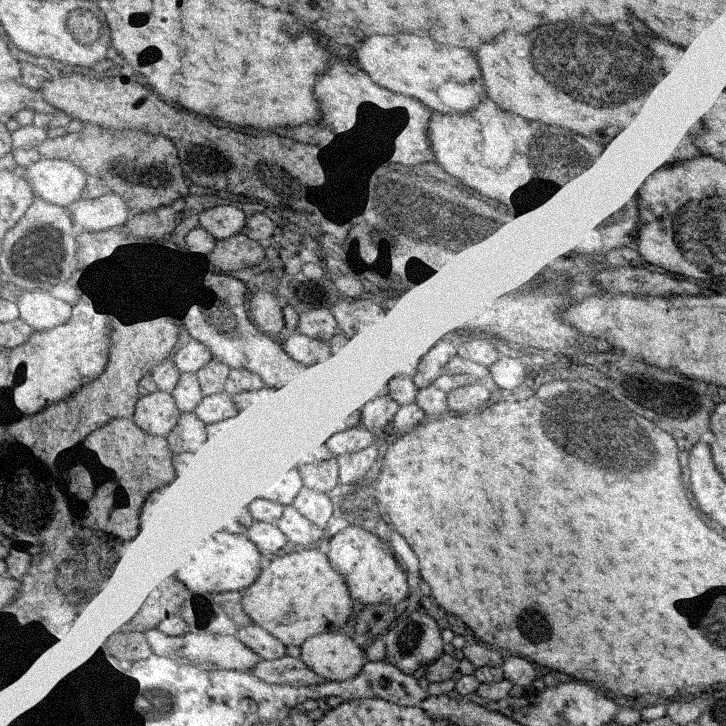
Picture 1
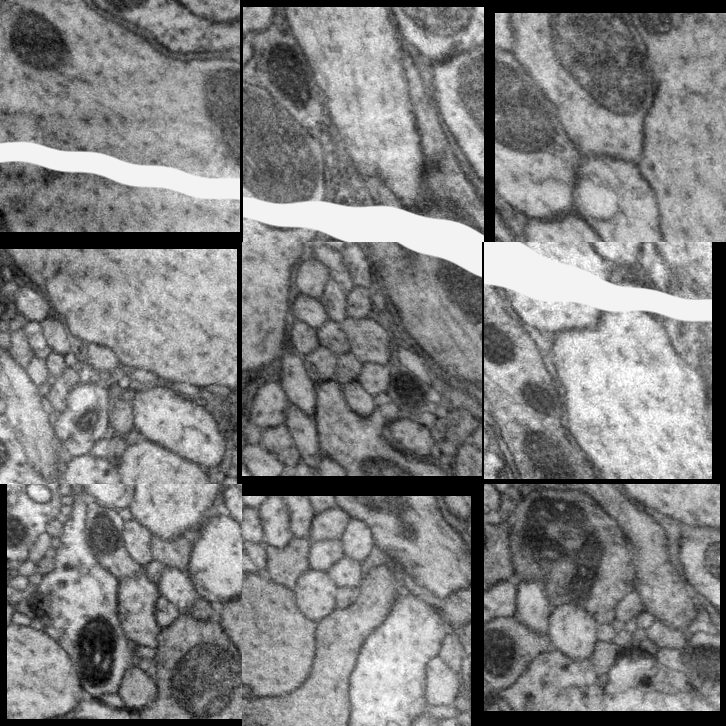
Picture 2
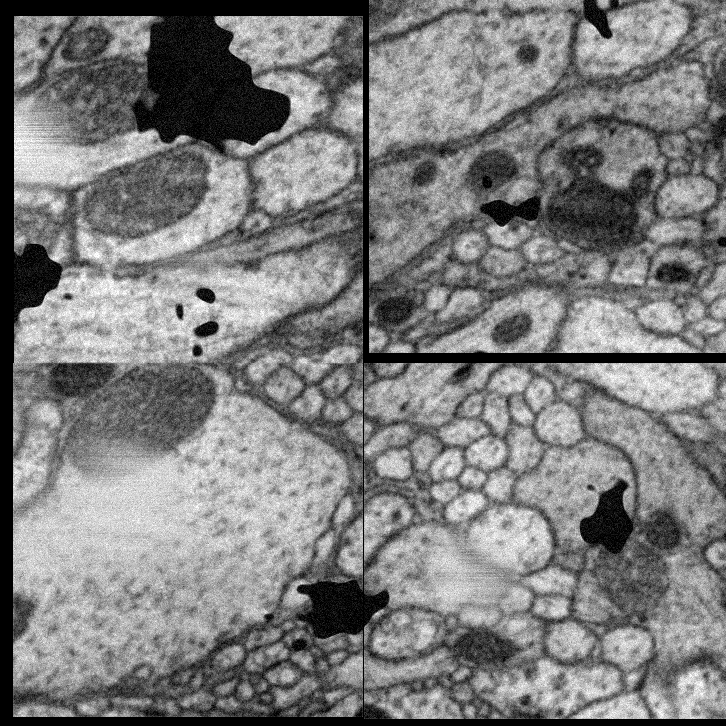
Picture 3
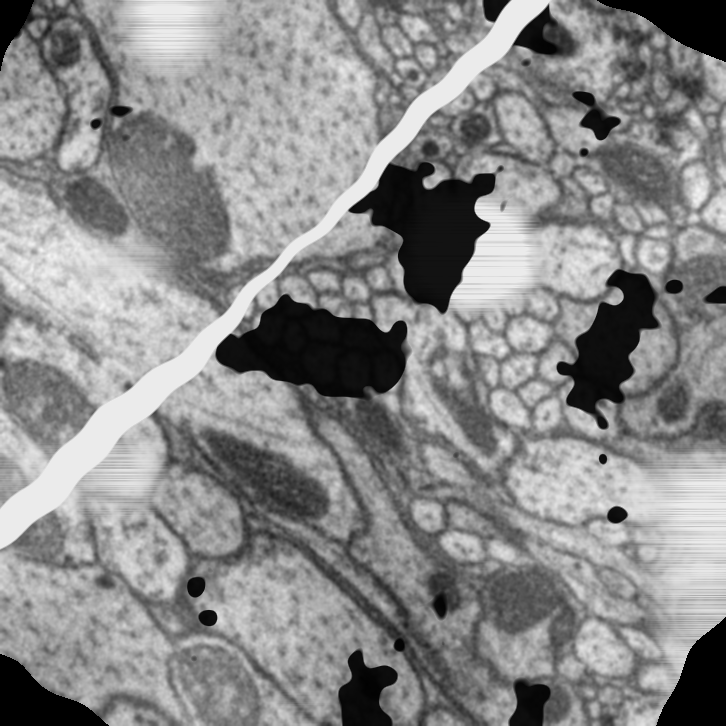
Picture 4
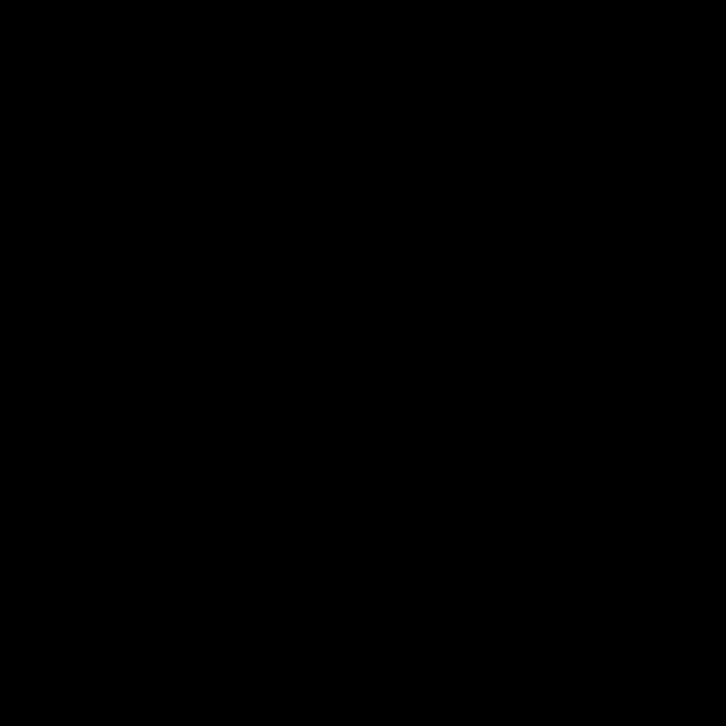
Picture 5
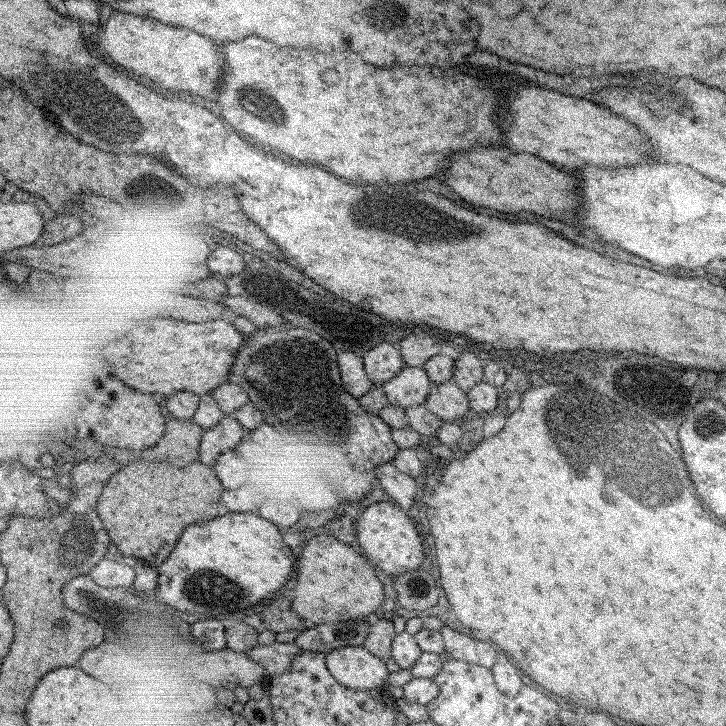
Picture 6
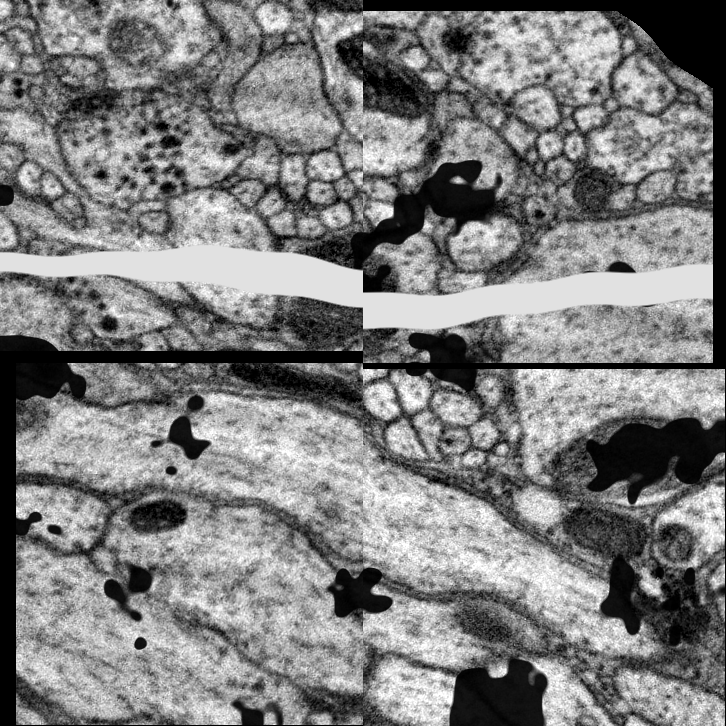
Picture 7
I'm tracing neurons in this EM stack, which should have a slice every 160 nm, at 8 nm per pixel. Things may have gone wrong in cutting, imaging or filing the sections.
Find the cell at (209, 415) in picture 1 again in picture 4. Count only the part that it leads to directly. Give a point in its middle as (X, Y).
(485, 341)

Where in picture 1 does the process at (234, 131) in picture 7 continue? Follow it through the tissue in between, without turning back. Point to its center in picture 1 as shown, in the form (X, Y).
(190, 435)

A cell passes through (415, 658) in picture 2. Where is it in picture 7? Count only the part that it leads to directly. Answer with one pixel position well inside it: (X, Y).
(227, 240)

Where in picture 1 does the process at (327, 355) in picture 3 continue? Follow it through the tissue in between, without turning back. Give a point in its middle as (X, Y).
(364, 320)

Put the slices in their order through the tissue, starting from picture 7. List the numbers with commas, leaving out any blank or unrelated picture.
7, 6, 4, 3, 2, 1

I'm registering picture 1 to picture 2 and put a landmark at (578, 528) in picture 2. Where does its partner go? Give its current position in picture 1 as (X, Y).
(145, 158)

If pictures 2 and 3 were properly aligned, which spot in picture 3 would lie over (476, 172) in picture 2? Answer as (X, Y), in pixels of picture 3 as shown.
(223, 235)

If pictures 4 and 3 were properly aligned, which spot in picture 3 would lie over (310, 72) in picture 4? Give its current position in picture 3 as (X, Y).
(219, 588)

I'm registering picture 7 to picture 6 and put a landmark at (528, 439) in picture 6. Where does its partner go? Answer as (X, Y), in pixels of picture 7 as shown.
(539, 427)

